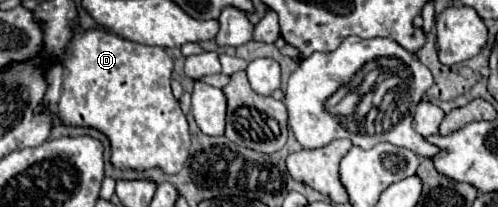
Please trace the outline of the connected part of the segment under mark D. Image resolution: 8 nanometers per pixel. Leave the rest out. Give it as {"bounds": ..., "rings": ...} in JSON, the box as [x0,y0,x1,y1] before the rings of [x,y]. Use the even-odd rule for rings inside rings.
{"bounds":[46,29,190,173],"rings":[[[92,29],[84,31],[84,35],[74,37],[60,61],[48,67],[50,87],[46,93],[46,101],[50,103],[50,109],[60,117],[62,123],[94,127],[102,131],[112,143],[110,161],[116,167],[122,169],[160,167],[164,173],[178,173],[182,169],[182,165],[188,159],[190,133],[188,133],[188,121],[170,89],[172,57],[162,47],[134,43],[114,33]]]}

